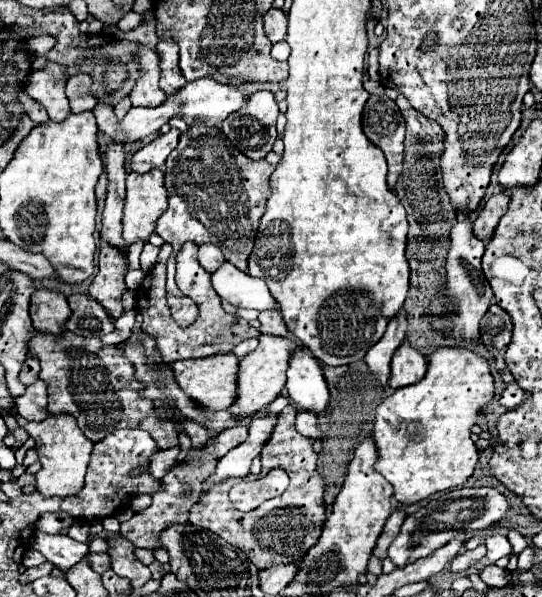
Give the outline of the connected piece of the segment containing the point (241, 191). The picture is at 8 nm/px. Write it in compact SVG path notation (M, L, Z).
M190 125L188 131L180 135L178 147L170 153L164 171L164 183L168 189L168 209L158 219L156 233L172 245L174 251L167 261L167 304L178 325L192 325L198 317L196 303L182 295L174 283L175 251L184 241L194 241L196 245L214 243L220 247L224 257L246 271L248 255L254 247L260 217L266 211L266 201L270 199L270 175L274 165L266 159L254 161L240 155L240 151L226 139L226 135L208 125Z

